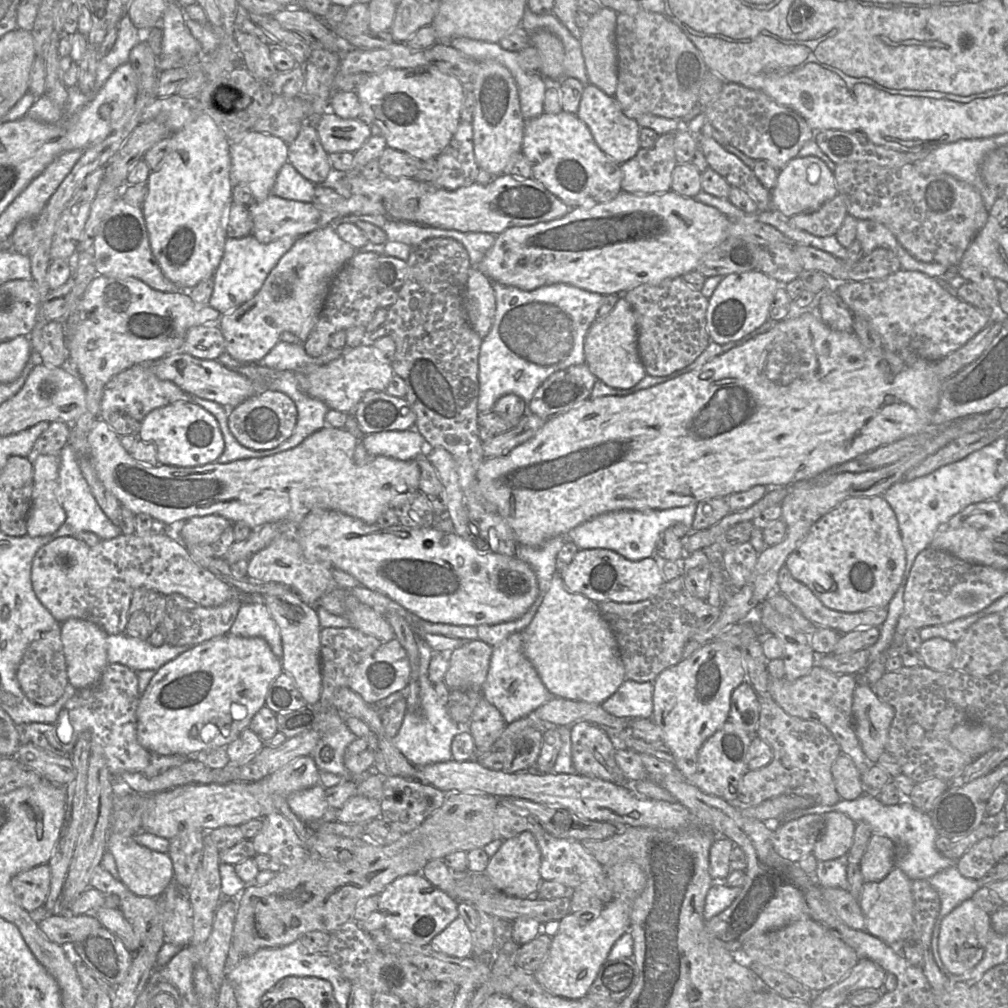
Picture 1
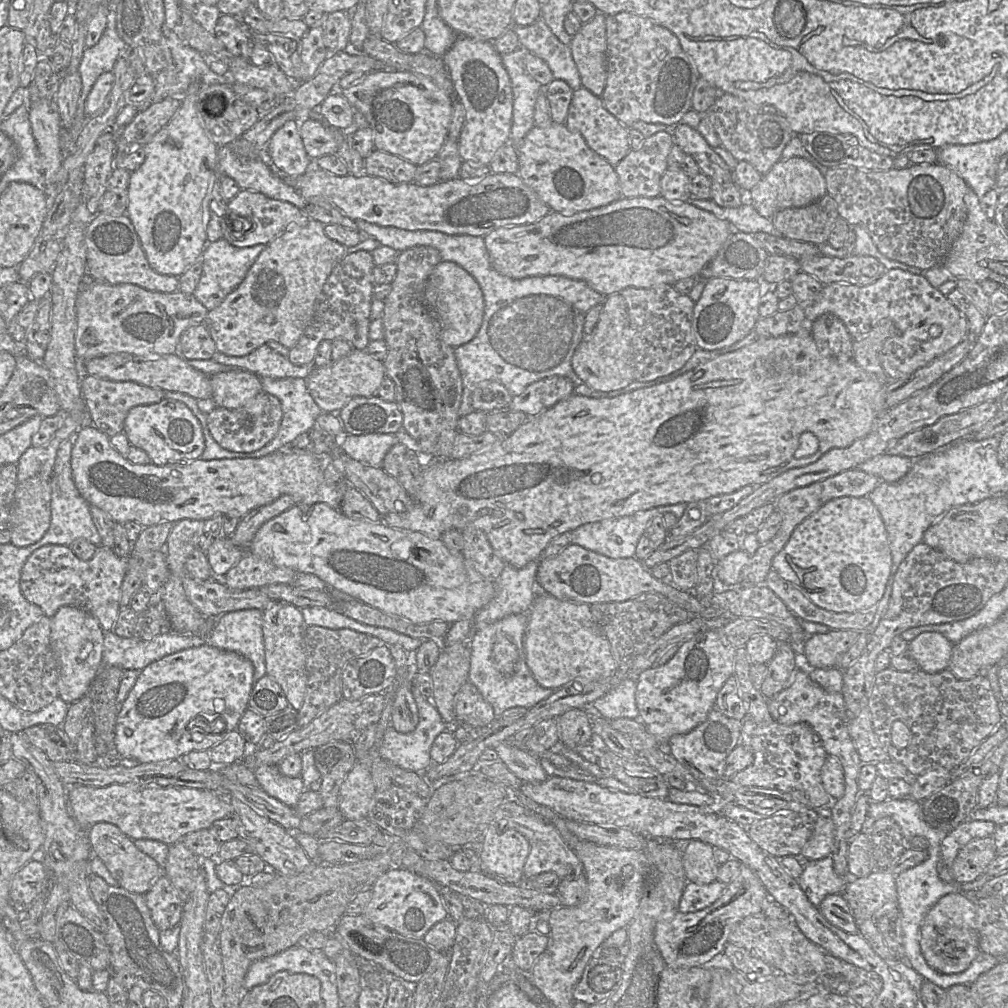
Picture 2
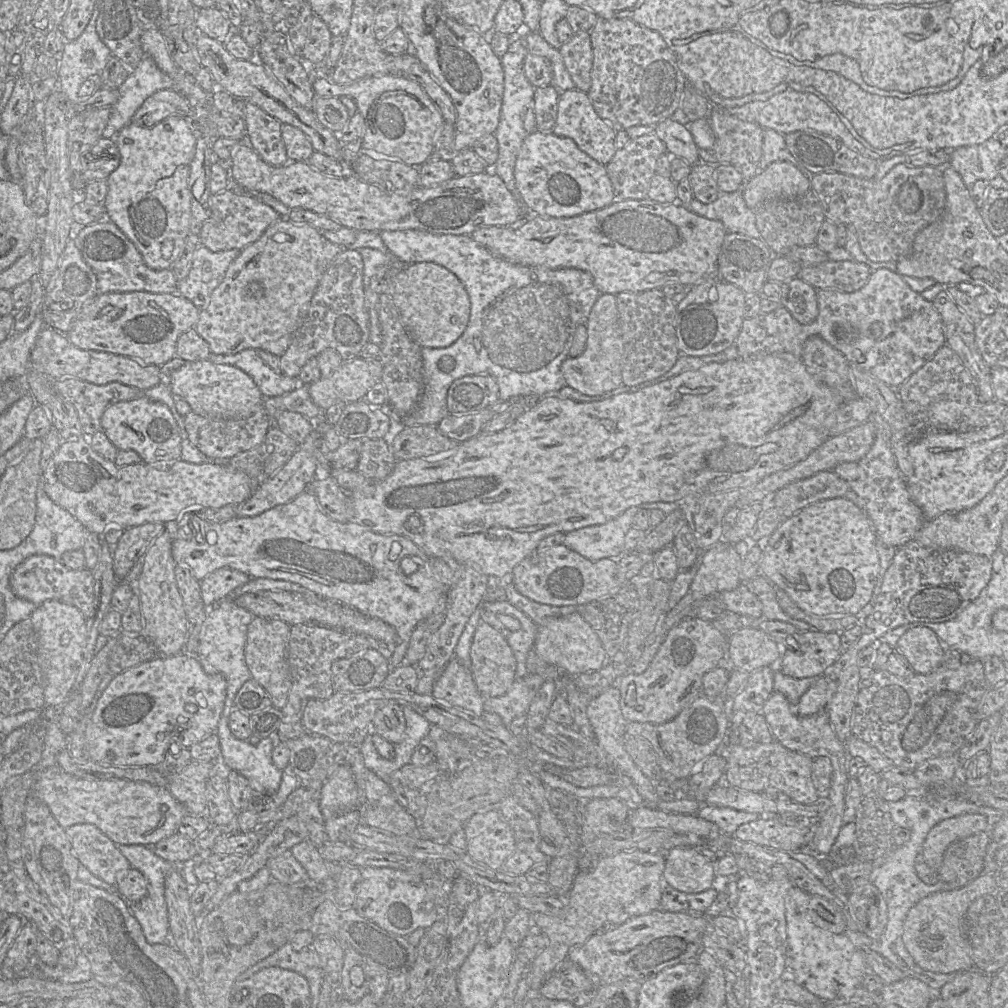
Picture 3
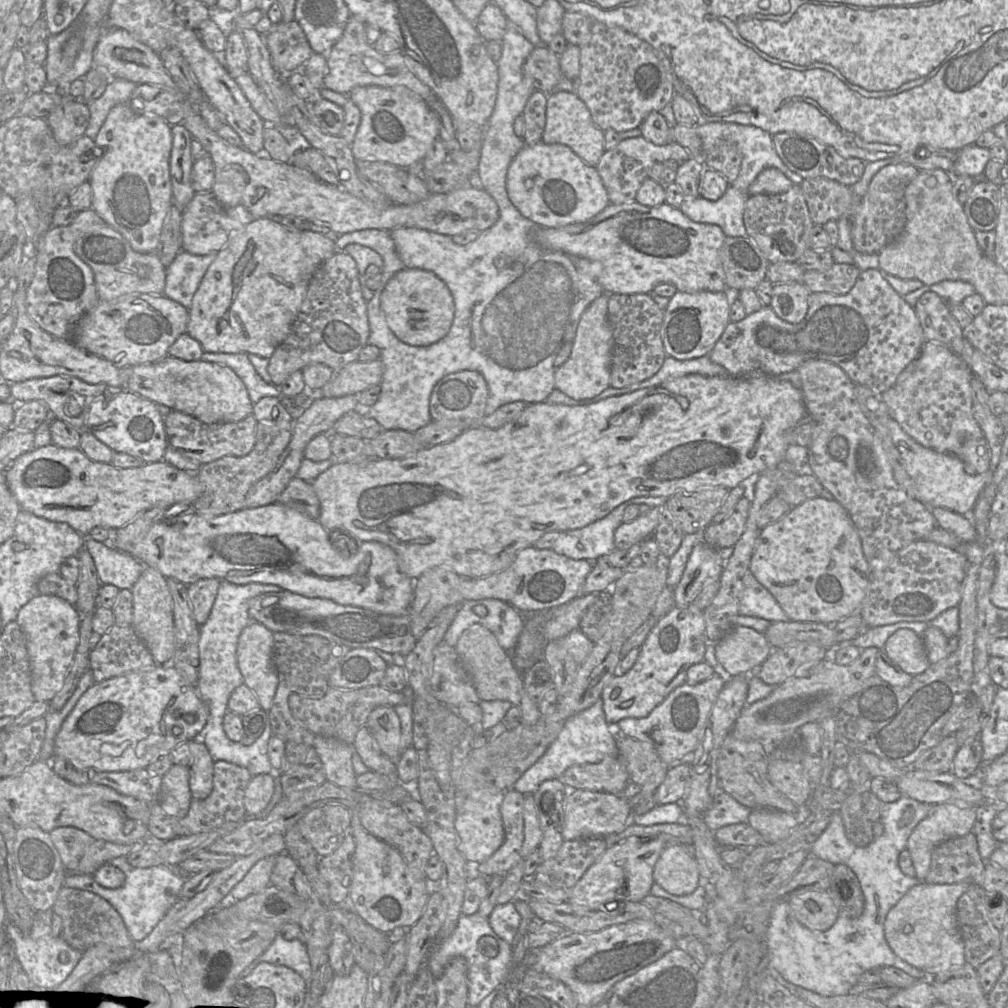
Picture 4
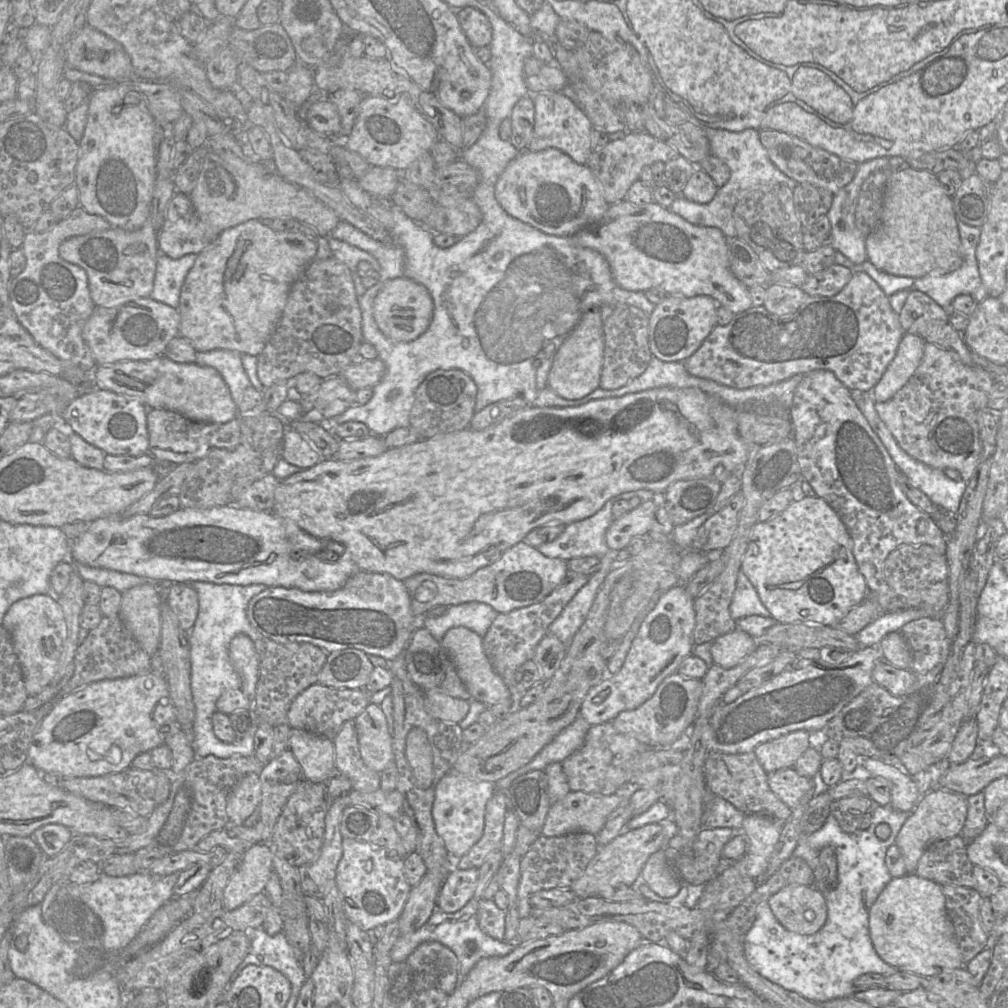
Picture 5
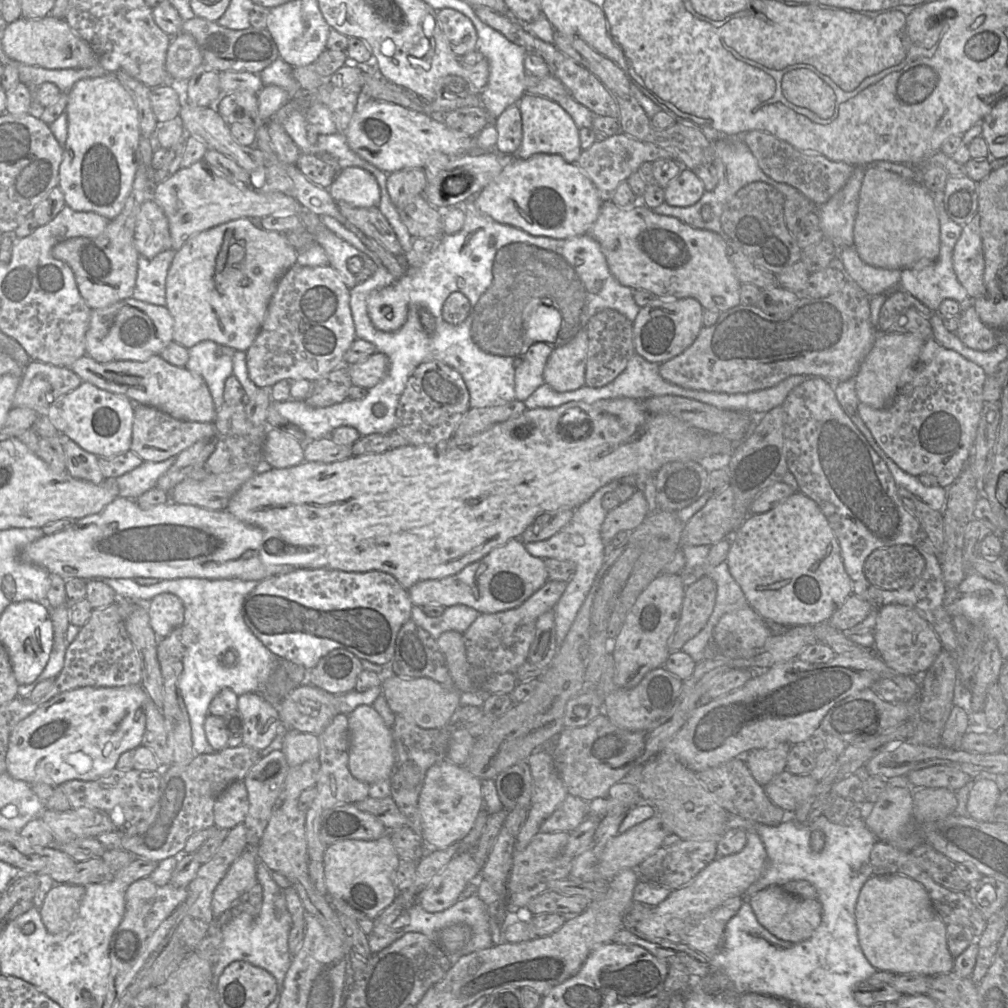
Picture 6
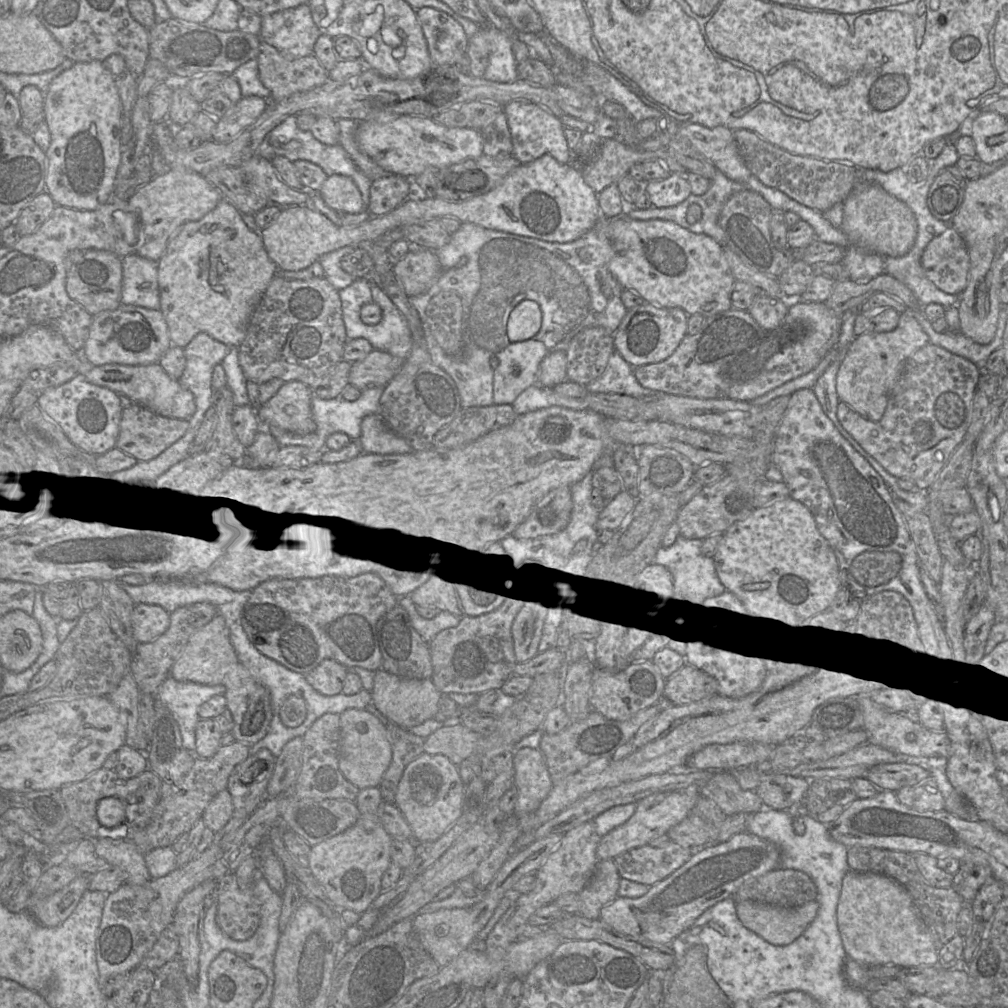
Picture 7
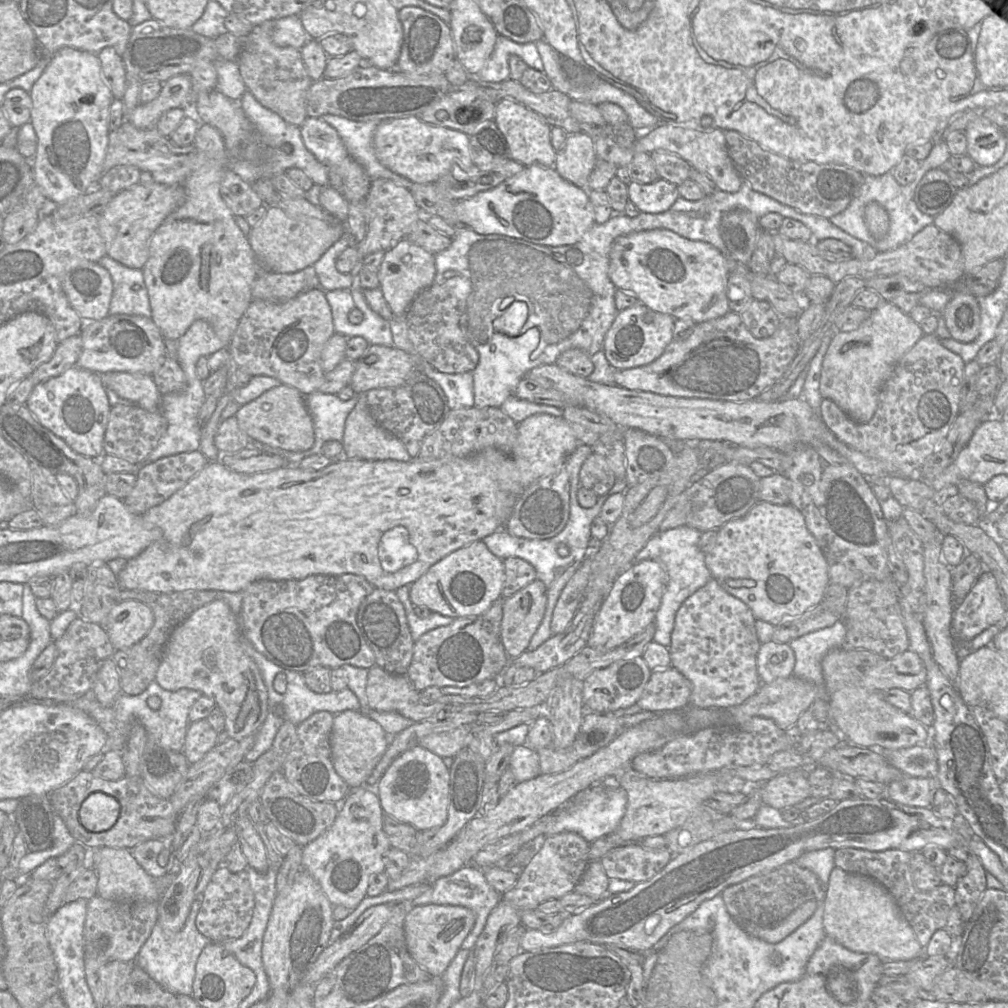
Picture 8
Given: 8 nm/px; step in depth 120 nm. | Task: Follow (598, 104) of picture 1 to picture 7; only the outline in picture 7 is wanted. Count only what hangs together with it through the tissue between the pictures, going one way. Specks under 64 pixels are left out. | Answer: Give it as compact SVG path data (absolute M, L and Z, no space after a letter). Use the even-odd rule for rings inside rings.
M513 100L503 106L512 137L512 155L522 164L549 154L561 164L573 164L573 153L564 135L565 126L561 119L545 108L525 100Z

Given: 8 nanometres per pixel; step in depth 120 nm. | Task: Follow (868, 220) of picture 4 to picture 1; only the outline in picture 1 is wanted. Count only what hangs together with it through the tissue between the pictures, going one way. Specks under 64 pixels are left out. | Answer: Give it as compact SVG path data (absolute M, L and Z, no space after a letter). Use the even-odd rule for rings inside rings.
M848 162L837 165L833 174L847 213L858 220L882 223L921 262L957 266L989 217L975 187L945 173L922 176L913 164L882 167L869 162Z

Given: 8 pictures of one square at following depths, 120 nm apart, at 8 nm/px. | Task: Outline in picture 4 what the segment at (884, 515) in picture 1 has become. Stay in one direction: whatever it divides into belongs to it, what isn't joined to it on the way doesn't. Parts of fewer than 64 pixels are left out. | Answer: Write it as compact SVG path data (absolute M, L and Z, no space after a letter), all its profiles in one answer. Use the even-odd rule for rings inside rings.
M815 497L808 499L801 504L792 507L786 515L784 515L778 521L767 525L762 528L759 532L755 548L751 557L749 570L755 578L769 590L769 592L775 597L781 608L787 614L790 620L792 621L801 621L801 622L815 622L815 623L824 623L827 625L834 625L840 620L848 617L849 615L857 612L859 609L866 589L871 582L871 570L869 563L864 555L861 538L857 532L856 527L851 521L847 511L843 506L837 502L835 499L831 498L822 498Z

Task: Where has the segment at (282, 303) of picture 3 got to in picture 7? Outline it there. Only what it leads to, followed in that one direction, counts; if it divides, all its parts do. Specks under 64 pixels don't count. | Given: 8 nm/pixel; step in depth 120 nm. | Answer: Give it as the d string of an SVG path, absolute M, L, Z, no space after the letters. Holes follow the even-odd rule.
M224 197L203 218L187 222L175 232L157 265L159 310L166 320L172 346L182 349L201 332L230 348L238 348L245 339L256 305L278 272L278 267L265 250L260 231L250 230L242 214Z

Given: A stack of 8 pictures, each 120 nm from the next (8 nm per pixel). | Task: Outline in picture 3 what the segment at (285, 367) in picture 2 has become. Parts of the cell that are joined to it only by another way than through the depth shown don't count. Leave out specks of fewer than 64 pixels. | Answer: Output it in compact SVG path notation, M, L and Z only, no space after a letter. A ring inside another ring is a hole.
M252 348L235 354L211 353L208 360L235 366L244 371L254 380L264 398L284 395L300 385L297 377L276 373Z

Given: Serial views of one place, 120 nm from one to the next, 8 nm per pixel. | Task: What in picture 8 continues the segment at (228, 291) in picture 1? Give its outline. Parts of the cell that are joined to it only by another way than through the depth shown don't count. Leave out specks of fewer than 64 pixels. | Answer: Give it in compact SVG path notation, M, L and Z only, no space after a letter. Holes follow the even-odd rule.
M109 256L97 262L109 271L113 282L109 315L150 317L151 306L142 269L129 268Z

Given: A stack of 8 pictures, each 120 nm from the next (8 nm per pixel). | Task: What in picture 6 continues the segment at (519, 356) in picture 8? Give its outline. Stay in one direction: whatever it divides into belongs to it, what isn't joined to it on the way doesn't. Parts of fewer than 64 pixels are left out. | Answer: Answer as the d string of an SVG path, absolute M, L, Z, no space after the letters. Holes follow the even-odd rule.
M536 342L516 360L515 399L525 401L544 384L543 372L555 343Z

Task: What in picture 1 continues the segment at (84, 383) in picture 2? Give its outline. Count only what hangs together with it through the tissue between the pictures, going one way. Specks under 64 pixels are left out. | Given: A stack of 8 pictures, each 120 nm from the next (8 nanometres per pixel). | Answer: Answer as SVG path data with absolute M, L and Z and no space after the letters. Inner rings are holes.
M138 364L116 374L106 383L100 404L100 419L105 421L120 437L124 435L133 435L137 437L141 429L142 421L148 413L154 409L161 408L178 401L185 401L187 396L193 395L187 394L171 381L160 380L154 374L149 364Z

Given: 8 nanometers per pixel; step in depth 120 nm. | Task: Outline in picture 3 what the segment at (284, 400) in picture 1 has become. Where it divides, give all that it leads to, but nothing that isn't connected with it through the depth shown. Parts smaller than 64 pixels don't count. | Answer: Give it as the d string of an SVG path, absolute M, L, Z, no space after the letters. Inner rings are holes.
M265 407L242 419L212 419L192 412L186 414L183 420L189 441L199 451L211 458L231 458L259 446L268 429L273 425Z

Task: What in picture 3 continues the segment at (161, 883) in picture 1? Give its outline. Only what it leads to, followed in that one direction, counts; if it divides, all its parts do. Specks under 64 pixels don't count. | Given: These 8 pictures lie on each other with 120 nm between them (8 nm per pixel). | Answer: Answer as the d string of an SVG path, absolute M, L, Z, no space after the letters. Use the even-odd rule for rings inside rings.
M78 824L66 828L65 831L80 864L108 884L115 885L117 874L132 868L129 861L121 853L120 846L114 843L95 825Z

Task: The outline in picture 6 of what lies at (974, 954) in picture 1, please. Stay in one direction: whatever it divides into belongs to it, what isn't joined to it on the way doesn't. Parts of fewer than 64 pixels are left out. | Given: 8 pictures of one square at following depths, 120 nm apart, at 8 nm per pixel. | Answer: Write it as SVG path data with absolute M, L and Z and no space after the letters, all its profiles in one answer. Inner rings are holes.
M902 874L871 876L859 893L855 919L861 950L877 970L931 977L953 970L955 958L948 949L946 926L918 881Z

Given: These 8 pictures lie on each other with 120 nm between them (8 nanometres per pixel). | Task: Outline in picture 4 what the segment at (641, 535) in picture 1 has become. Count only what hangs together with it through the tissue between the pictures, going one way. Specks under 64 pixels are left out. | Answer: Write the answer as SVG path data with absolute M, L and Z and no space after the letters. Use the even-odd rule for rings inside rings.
M663 496L634 497L617 506L605 517L585 527L563 531L551 549L575 560L595 561L598 557L616 549L614 533L623 523L623 514L627 506L646 504L651 508L660 507L666 504L667 498Z

